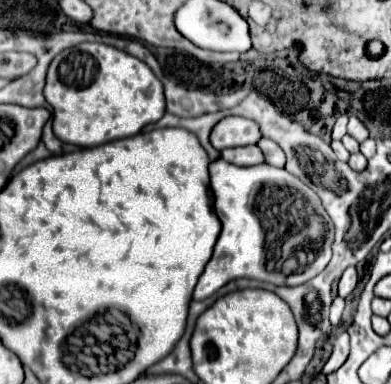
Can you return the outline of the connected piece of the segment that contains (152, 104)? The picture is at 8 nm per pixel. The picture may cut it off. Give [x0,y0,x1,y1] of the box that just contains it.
[43,42,165,146]

